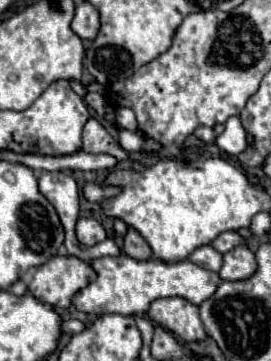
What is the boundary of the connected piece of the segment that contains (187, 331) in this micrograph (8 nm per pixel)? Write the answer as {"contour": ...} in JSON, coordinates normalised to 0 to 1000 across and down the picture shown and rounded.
{"contour":[[[590,825],[561,837],[546,881],[679,947],[738,947],[760,936],[753,898],[731,875],[731,848],[679,825]]]}

